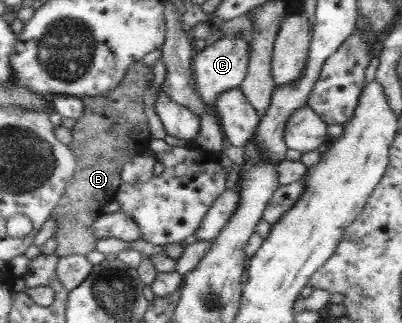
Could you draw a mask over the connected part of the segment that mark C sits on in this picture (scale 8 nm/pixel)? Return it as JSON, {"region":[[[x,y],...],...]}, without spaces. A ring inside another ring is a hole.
{"region":[[[226,36],[220,38],[214,44],[198,52],[194,60],[195,78],[201,98],[210,105],[217,105],[219,99],[228,92],[241,89],[243,83],[247,81],[247,75],[251,69],[252,45],[244,36]]]}

